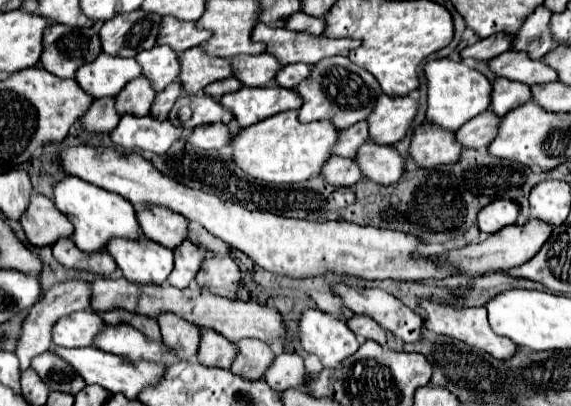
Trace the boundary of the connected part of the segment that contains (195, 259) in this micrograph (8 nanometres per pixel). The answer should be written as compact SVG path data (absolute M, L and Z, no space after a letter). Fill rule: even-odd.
M183 241L179 249L175 249L175 269L169 275L169 283L177 289L189 287L189 283L195 279L197 271L201 269L203 263L203 253L197 245L191 241Z

